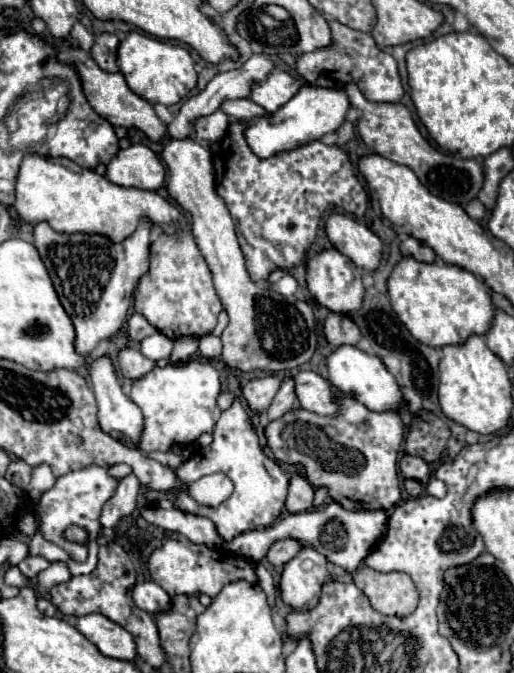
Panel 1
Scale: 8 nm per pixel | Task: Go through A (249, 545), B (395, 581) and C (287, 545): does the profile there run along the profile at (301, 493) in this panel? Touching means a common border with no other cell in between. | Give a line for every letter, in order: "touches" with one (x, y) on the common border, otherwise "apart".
A: touches (299, 511)
B: apart
C: apart

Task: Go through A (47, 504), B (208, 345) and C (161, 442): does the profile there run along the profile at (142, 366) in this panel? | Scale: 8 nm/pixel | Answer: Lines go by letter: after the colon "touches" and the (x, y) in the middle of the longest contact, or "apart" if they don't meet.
A: apart
B: apart
C: touches (143, 375)

